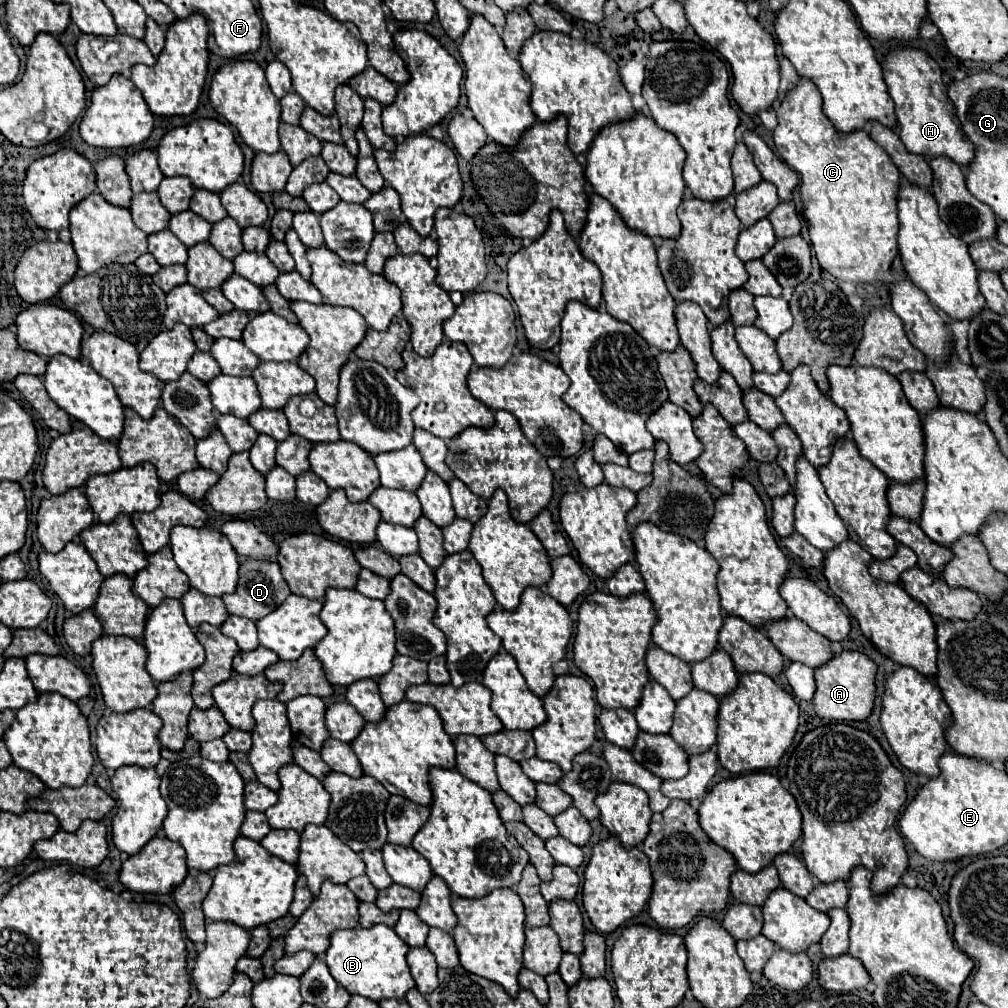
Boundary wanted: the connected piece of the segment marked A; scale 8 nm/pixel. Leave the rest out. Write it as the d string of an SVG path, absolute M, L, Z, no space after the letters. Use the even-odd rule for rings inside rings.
M842 652L834 656L828 664L816 668L816 694L814 710L822 720L836 722L862 722L870 716L876 698L876 664L862 652Z

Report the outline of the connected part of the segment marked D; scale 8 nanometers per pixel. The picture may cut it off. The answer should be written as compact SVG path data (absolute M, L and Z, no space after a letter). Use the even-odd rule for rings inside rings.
M242 560L240 566L240 582L234 594L222 596L226 608L234 616L242 616L248 620L260 620L266 614L274 612L286 598L290 596L290 588L286 580L280 574L280 566L276 562L266 562L266 560Z

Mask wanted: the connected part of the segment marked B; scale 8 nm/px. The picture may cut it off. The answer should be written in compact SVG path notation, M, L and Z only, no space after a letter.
M384 924L372 928L358 926L352 930L336 930L332 934L332 944L326 952L326 964L332 978L350 994L360 994L374 1002L380 1002L384 998L400 1000L410 988L416 986L406 962L408 950L410 946L406 942L400 942L398 934Z

